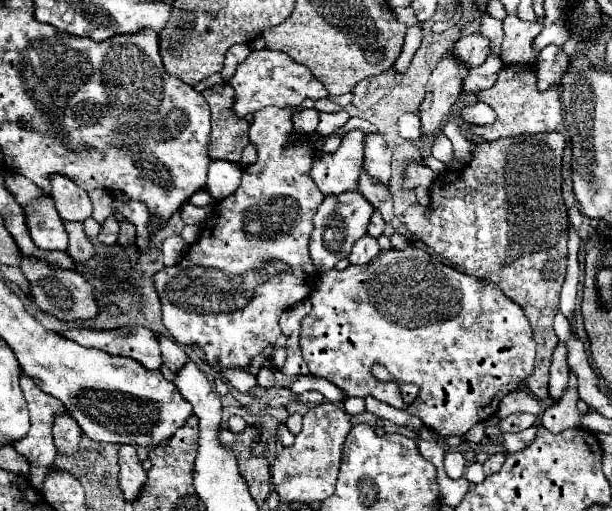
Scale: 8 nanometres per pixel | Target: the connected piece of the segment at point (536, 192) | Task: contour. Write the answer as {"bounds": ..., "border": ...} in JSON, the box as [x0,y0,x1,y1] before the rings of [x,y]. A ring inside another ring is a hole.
{"bounds":[399,133,569,399],"border":[[[521,133],[517,137],[505,137],[497,141],[477,141],[471,161],[463,169],[443,171],[429,187],[429,205],[409,205],[399,221],[409,235],[415,235],[421,243],[431,247],[437,255],[453,265],[465,269],[465,273],[479,279],[497,283],[503,293],[521,305],[525,311],[537,341],[537,363],[533,375],[527,379],[529,391],[545,399],[549,363],[557,345],[553,333],[553,313],[559,309],[559,293],[565,275],[565,229],[569,225],[567,207],[561,197],[561,155],[565,139],[561,133]]]}

